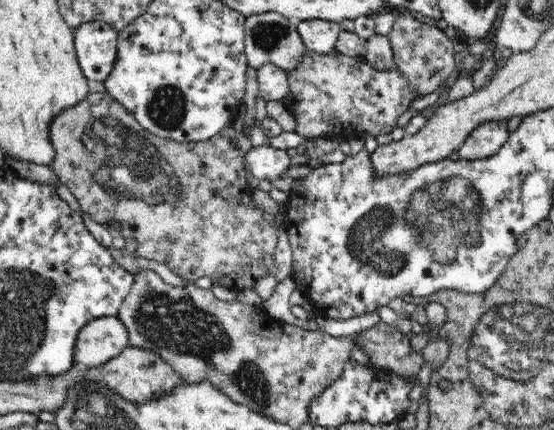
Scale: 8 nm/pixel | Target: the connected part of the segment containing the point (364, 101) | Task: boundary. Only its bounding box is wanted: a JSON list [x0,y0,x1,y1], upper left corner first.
[284,49,422,138]

